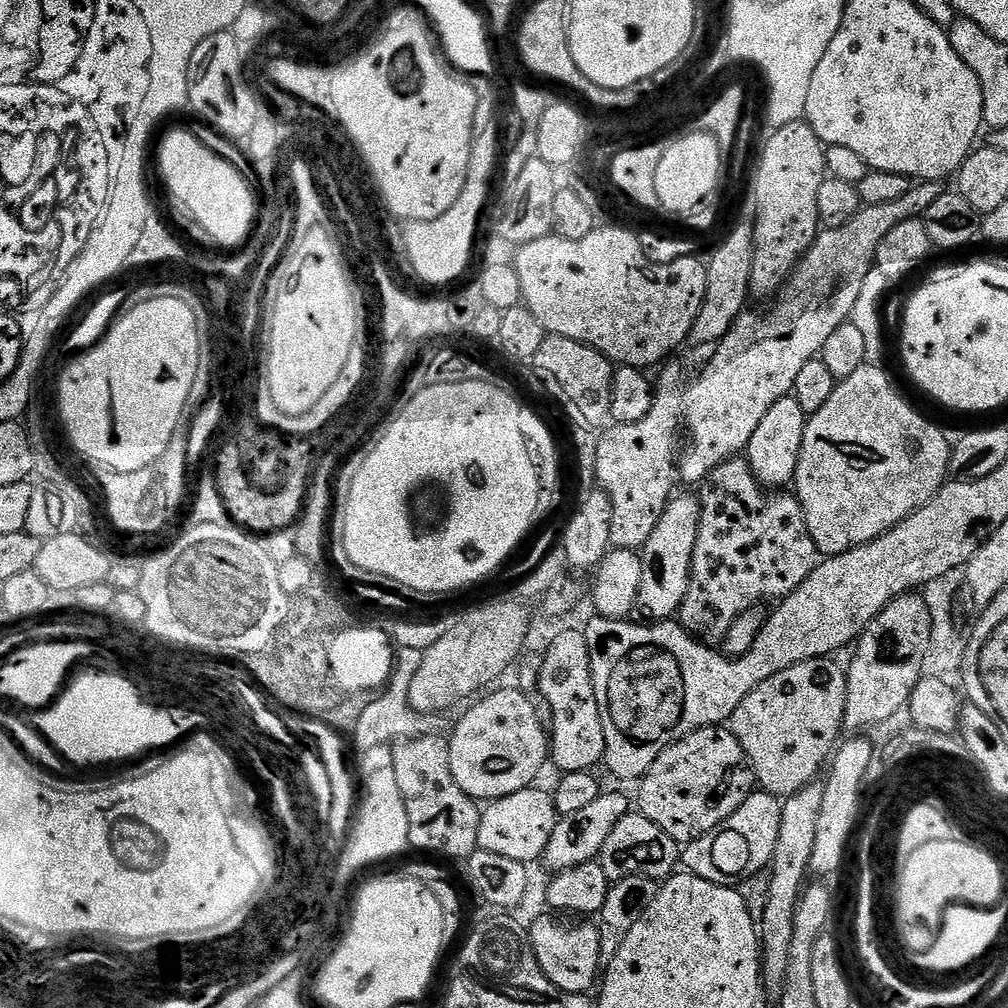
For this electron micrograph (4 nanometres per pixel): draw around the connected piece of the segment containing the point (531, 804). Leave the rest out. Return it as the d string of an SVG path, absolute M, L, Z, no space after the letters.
M538 787L520 789L517 793L491 801L481 811L478 826L479 851L502 854L525 866L531 865L531 860L539 861L543 857L556 829L558 813L553 797Z

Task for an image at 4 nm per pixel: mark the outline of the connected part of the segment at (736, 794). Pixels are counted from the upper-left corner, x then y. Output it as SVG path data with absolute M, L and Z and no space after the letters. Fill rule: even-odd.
M731 727L703 728L682 738L662 754L658 754L654 766L650 766L650 770L639 781L638 812L639 815L650 818L655 824L662 826L662 830L666 830L666 834L670 834L670 838L674 838L677 842L691 842L719 828L724 820L742 807L757 784L756 773L752 771L752 765L744 754L744 747L732 733Z

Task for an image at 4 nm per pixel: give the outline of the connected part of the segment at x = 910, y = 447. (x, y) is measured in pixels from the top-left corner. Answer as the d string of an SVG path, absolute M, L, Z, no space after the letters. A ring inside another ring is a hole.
M865 366L854 370L854 374L850 374L850 378L837 383L834 394L830 394L830 402L826 402L826 406L822 406L822 410L811 413L808 418L806 434L802 440L802 454L796 467L794 495L800 501L802 510L806 514L806 524L810 530L810 536L816 543L817 553L823 554L825 557L837 556L846 550L854 550L866 542L874 542L874 538L886 534L891 528L902 523L910 514L914 514L922 506L929 504L939 494L940 489L944 487L950 476L948 471L948 463L952 461L950 440L948 444L943 430L938 425L931 424L918 409L912 408L911 402L892 385L891 378L883 370L884 368L880 366Z

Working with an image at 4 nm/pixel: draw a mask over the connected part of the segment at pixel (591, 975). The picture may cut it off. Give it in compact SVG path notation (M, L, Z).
M540 916L530 924L532 949L542 970L562 991L591 993L597 987L598 977L602 972L602 942L599 927L595 923L591 924L593 921L588 918L576 918L573 919L576 920L573 924L567 924L564 921L567 919L552 916Z

